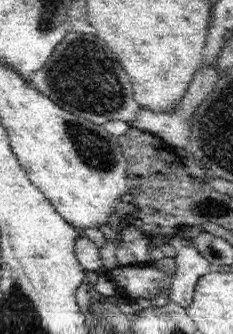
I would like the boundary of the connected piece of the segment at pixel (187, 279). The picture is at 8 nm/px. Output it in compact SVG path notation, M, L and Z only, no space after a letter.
M173 235L170 243L175 247L177 271L172 275L170 301L183 309L193 303L194 292L199 279L211 271L212 265L192 246L189 238Z

